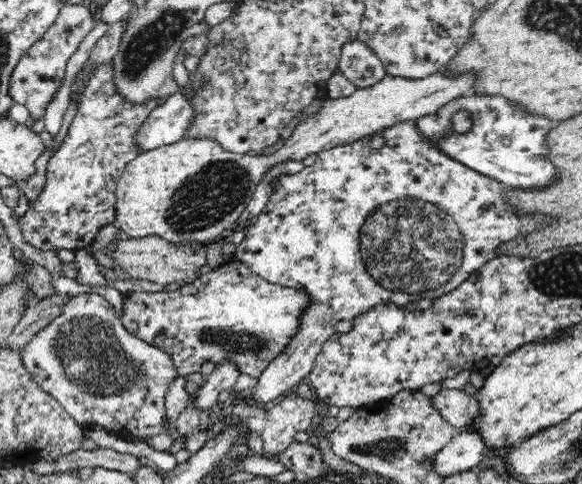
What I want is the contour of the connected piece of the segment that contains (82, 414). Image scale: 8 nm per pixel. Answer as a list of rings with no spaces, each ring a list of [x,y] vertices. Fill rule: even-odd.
[[[83,293],[70,297],[70,301],[62,307],[62,313],[56,317],[54,322],[50,322],[46,327],[40,329],[40,331],[38,331],[38,333],[22,348],[20,355],[22,363],[26,366],[28,372],[32,374],[34,381],[38,383],[39,387],[49,395],[54,396],[54,399],[56,399],[61,407],[74,417],[77,423],[101,425],[113,433],[124,431],[124,433],[130,433],[134,438],[143,441],[150,439],[150,437],[156,437],[156,435],[160,435],[160,433],[173,433],[172,428],[166,429],[164,421],[168,418],[167,409],[165,408],[166,395],[169,386],[175,381],[174,379],[178,377],[178,372],[176,372],[177,366],[174,365],[174,360],[172,360],[170,354],[146,343],[146,341],[130,333],[126,327],[124,327],[124,324],[122,323],[121,318],[116,314],[114,307],[99,294]]]

